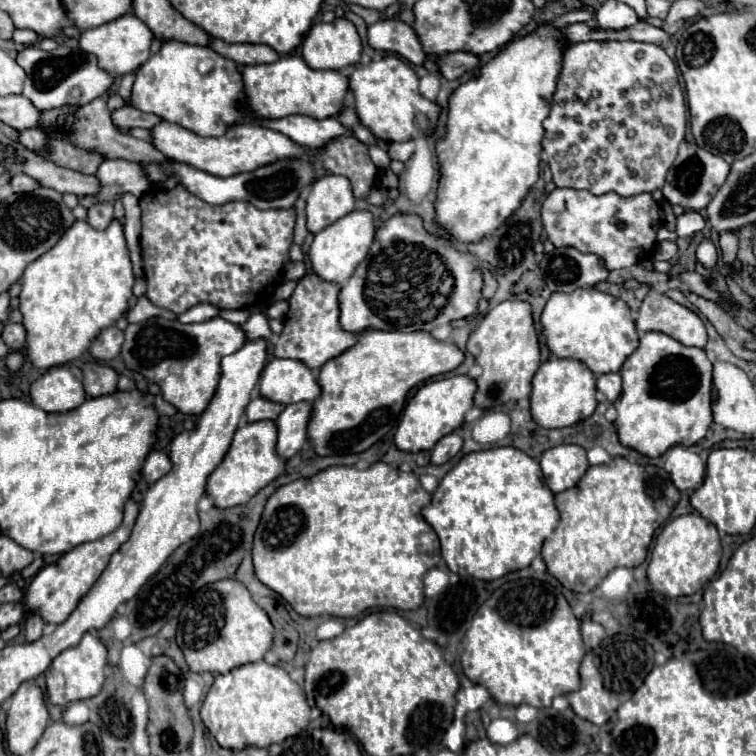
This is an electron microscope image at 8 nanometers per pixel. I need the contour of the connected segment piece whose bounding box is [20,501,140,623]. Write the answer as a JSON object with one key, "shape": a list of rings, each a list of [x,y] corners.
{"shape":[[[128,501],[126,509],[124,509],[124,521],[122,525],[96,539],[96,541],[90,541],[90,543],[82,543],[78,547],[74,547],[72,551],[64,553],[56,563],[50,563],[46,567],[42,567],[38,571],[38,575],[34,577],[34,581],[30,583],[28,587],[28,593],[24,599],[24,605],[26,605],[26,611],[36,611],[40,613],[40,617],[46,621],[46,623],[62,623],[68,619],[68,615],[74,611],[74,607],[80,603],[80,599],[88,593],[88,589],[96,583],[96,579],[102,575],[102,571],[106,569],[112,553],[128,539],[128,533],[132,531],[132,525],[136,523],[136,517],[140,513],[140,505],[136,501]]]}

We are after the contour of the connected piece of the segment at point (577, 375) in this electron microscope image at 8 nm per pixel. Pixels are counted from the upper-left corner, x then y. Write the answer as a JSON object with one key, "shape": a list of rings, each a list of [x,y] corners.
{"shape":[[[552,357],[540,365],[532,379],[530,411],[532,419],[544,427],[568,427],[582,419],[588,419],[596,409],[596,375],[578,359],[558,359]]]}

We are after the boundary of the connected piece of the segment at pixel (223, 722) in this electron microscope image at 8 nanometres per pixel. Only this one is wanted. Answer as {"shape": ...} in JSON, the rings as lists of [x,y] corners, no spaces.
{"shape":[[[256,661],[240,665],[226,675],[216,675],[202,703],[200,717],[220,747],[236,751],[248,745],[270,747],[298,735],[310,723],[310,707],[304,689],[282,667]]]}

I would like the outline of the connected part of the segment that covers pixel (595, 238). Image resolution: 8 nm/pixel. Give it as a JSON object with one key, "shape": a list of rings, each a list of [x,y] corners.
{"shape":[[[554,189],[542,203],[542,223],[554,247],[574,247],[580,253],[594,253],[610,271],[640,263],[652,253],[656,231],[662,225],[660,203],[656,203],[650,193],[634,197],[606,193],[596,197],[576,189]]]}

